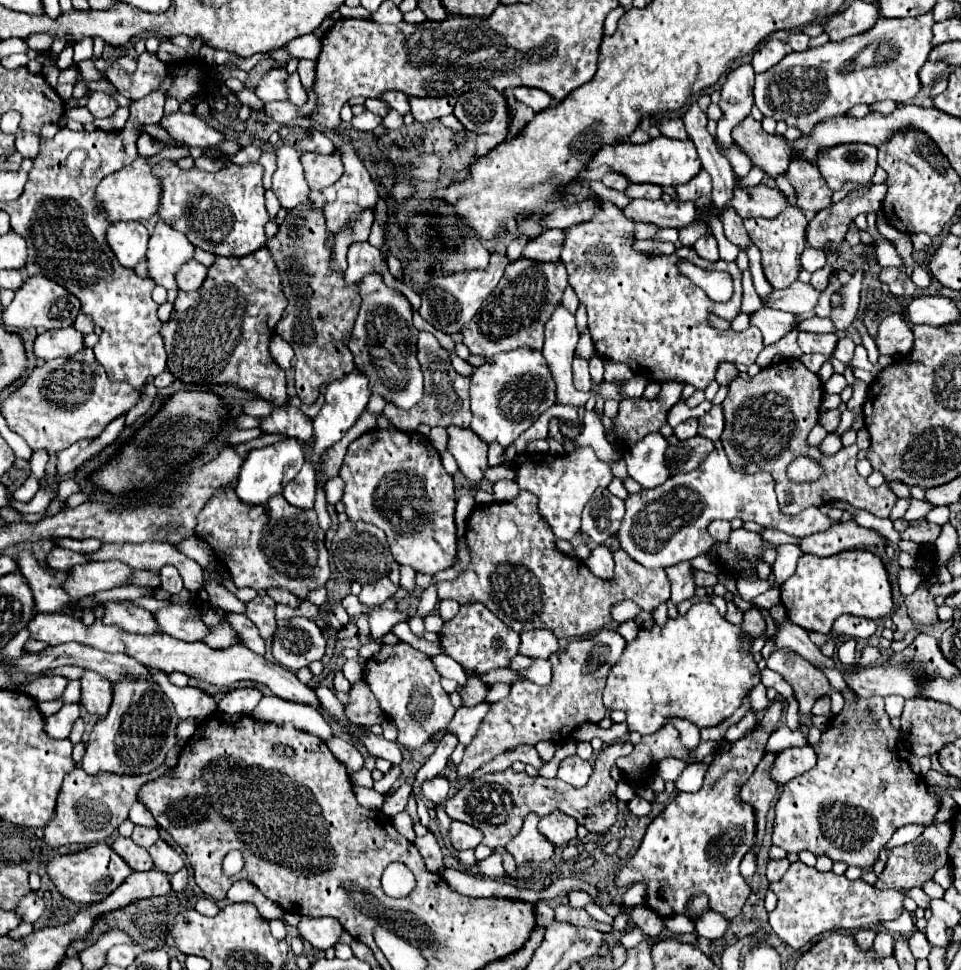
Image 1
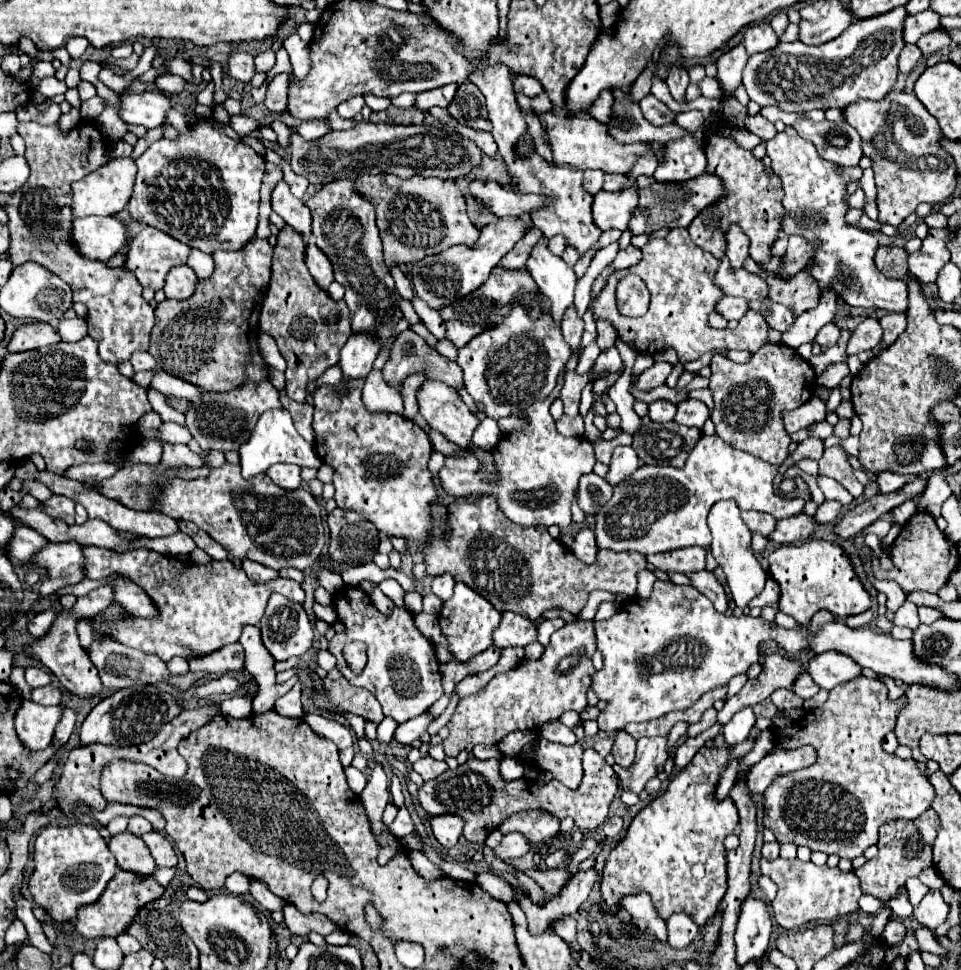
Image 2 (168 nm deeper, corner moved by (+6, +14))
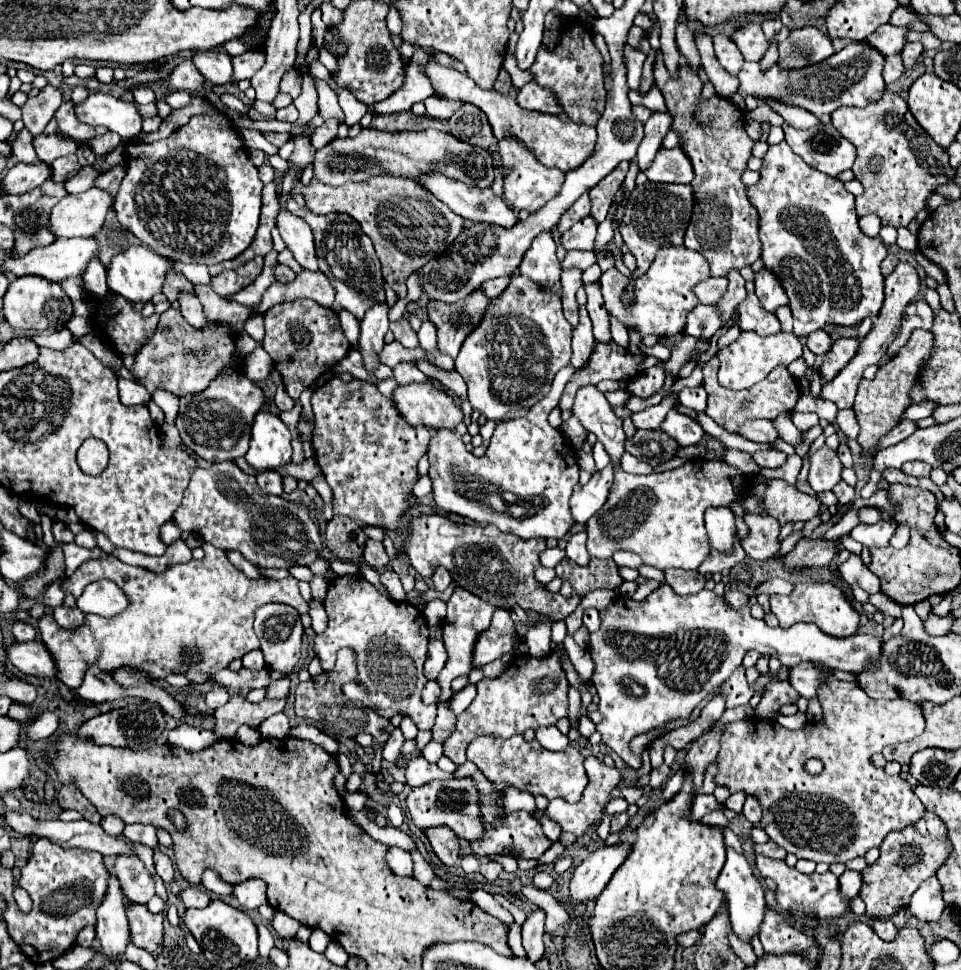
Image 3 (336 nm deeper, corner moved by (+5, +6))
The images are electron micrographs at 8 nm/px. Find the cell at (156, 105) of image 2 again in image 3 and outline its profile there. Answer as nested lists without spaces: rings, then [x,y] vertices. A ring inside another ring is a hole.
[[[91,92],[85,102],[75,104],[75,116],[89,126],[107,126],[123,140],[131,140],[141,132],[141,116],[135,104],[121,102],[119,98],[103,92]]]

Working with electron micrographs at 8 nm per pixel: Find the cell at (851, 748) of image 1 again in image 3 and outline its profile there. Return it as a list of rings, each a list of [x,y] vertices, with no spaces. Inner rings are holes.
[[[833,676],[821,682],[817,698],[825,716],[823,724],[809,722],[801,730],[787,730],[757,716],[725,724],[717,754],[715,784],[727,786],[731,794],[743,792],[747,796],[755,796],[763,810],[759,826],[781,848],[797,858],[833,864],[865,856],[867,850],[881,846],[883,838],[891,830],[903,830],[925,814],[921,800],[911,792],[909,782],[899,776],[887,776],[881,768],[875,768],[869,762],[869,758],[881,753],[885,746],[921,735],[925,719],[921,708],[917,704],[909,704],[909,700],[871,700],[857,684],[841,682]],[[809,758],[819,758],[823,762],[821,774],[809,774],[805,770],[805,760]]]

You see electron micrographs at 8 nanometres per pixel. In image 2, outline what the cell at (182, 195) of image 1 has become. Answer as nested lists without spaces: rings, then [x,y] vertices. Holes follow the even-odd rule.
[[[208,122],[192,126],[178,140],[154,142],[138,160],[138,174],[134,184],[134,196],[130,198],[128,212],[134,220],[154,226],[176,240],[182,240],[190,248],[198,248],[206,254],[216,250],[240,250],[256,234],[258,206],[260,206],[260,182],[264,176],[264,158],[250,146],[228,138]]]

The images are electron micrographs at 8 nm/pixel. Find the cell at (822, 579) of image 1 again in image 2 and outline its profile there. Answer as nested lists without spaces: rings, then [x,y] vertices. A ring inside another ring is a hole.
[[[808,540],[800,546],[778,546],[770,552],[768,562],[768,572],[780,586],[780,610],[800,624],[808,624],[820,608],[834,612],[836,618],[846,618],[868,610],[872,604],[870,592],[860,582],[850,556],[838,542]]]

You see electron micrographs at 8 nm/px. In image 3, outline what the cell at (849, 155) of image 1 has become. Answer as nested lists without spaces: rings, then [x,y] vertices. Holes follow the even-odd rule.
[[[783,124],[785,142],[799,154],[811,168],[837,176],[849,170],[855,162],[855,146],[845,140],[831,124],[819,124],[807,130],[797,130]]]

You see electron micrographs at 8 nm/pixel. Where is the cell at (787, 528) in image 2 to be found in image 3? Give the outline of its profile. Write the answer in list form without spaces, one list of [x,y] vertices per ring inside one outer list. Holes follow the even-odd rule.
[[[745,512],[744,521],[749,526],[749,536],[741,540],[741,546],[745,554],[753,560],[767,560],[773,558],[779,550],[779,526],[771,516],[757,516],[751,512]]]

